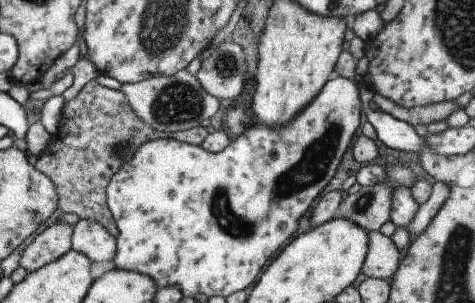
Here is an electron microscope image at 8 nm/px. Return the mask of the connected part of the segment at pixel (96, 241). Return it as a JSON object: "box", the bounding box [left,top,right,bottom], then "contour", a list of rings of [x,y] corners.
{"box":[71,220,115,262],"contour":[[[81,220],[72,226],[71,249],[85,254],[90,262],[107,262],[115,256],[115,237],[93,220]]]}

